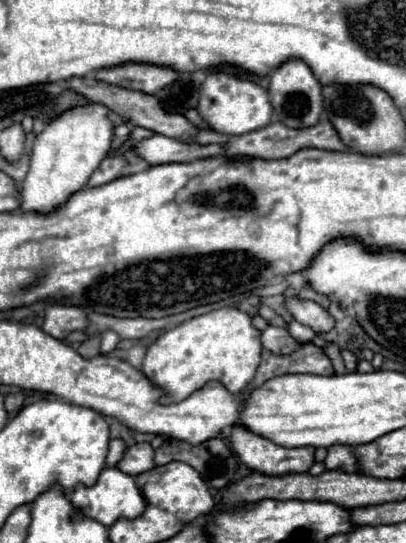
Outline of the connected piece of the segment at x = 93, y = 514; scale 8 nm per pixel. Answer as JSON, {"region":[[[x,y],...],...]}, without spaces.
{"region":[[[109,467],[103,469],[97,483],[93,487],[83,487],[79,485],[71,495],[69,501],[73,505],[75,511],[79,511],[81,515],[99,521],[105,527],[111,527],[113,523],[117,523],[119,519],[137,519],[143,509],[145,509],[145,499],[139,491],[139,487],[135,485],[135,479],[123,471],[119,471],[117,467]]]}

